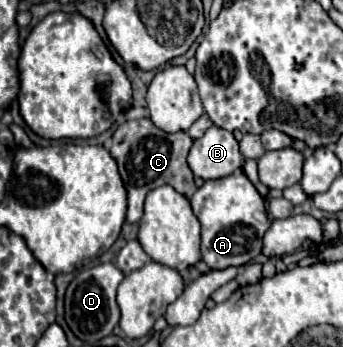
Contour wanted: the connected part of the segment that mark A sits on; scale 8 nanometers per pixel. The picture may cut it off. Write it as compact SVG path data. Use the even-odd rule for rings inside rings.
M242 170L218 180L206 180L190 198L192 210L202 224L202 260L212 270L250 264L262 254L262 238L270 228L272 218L266 212L264 198Z

